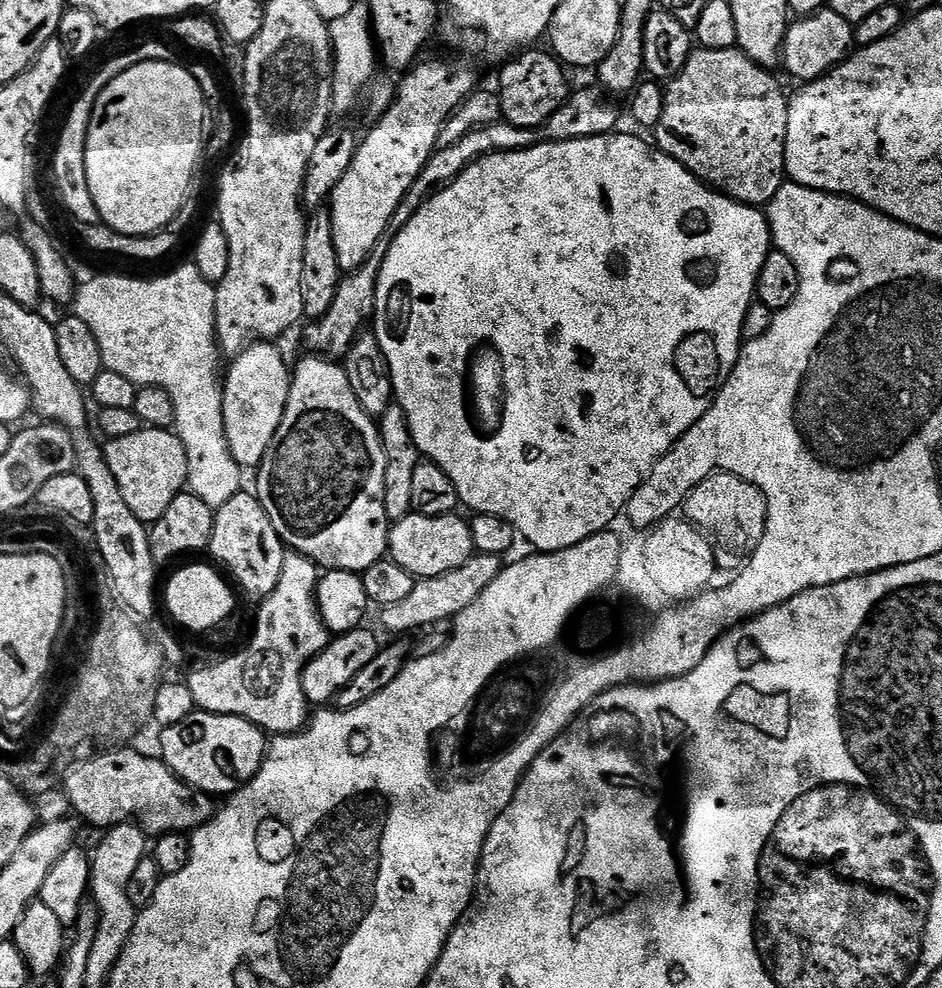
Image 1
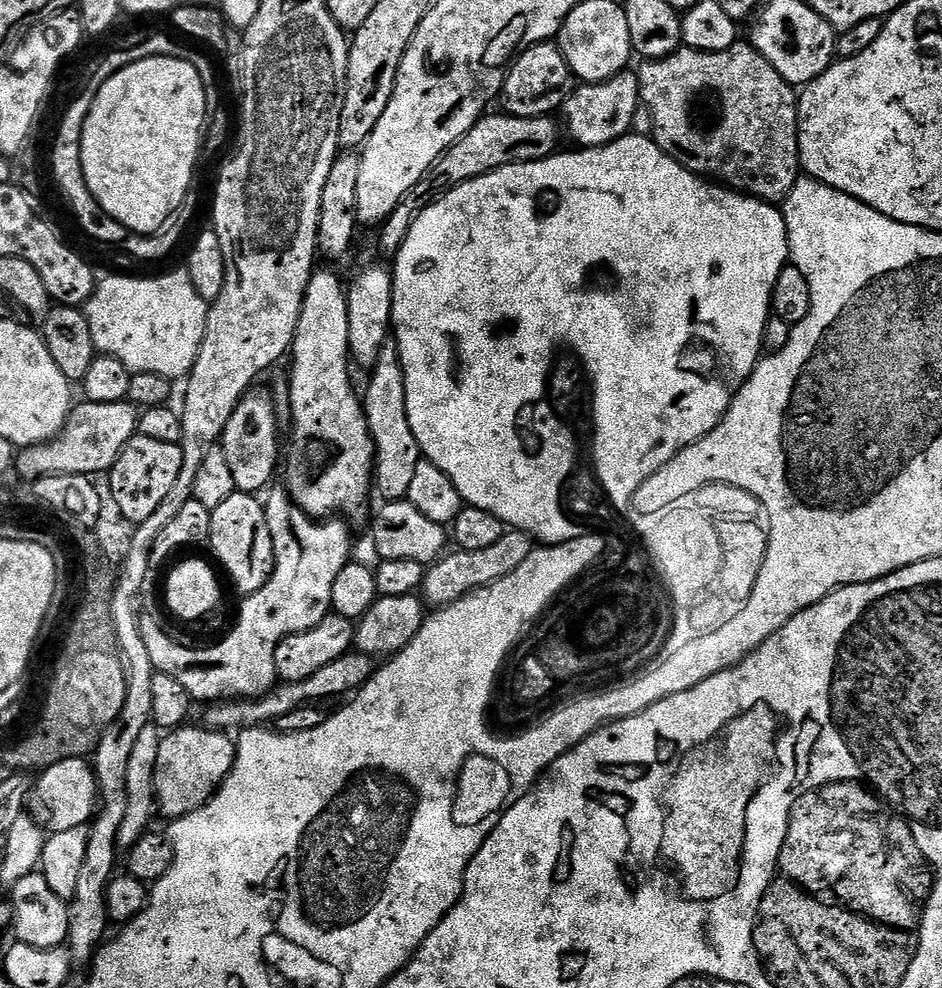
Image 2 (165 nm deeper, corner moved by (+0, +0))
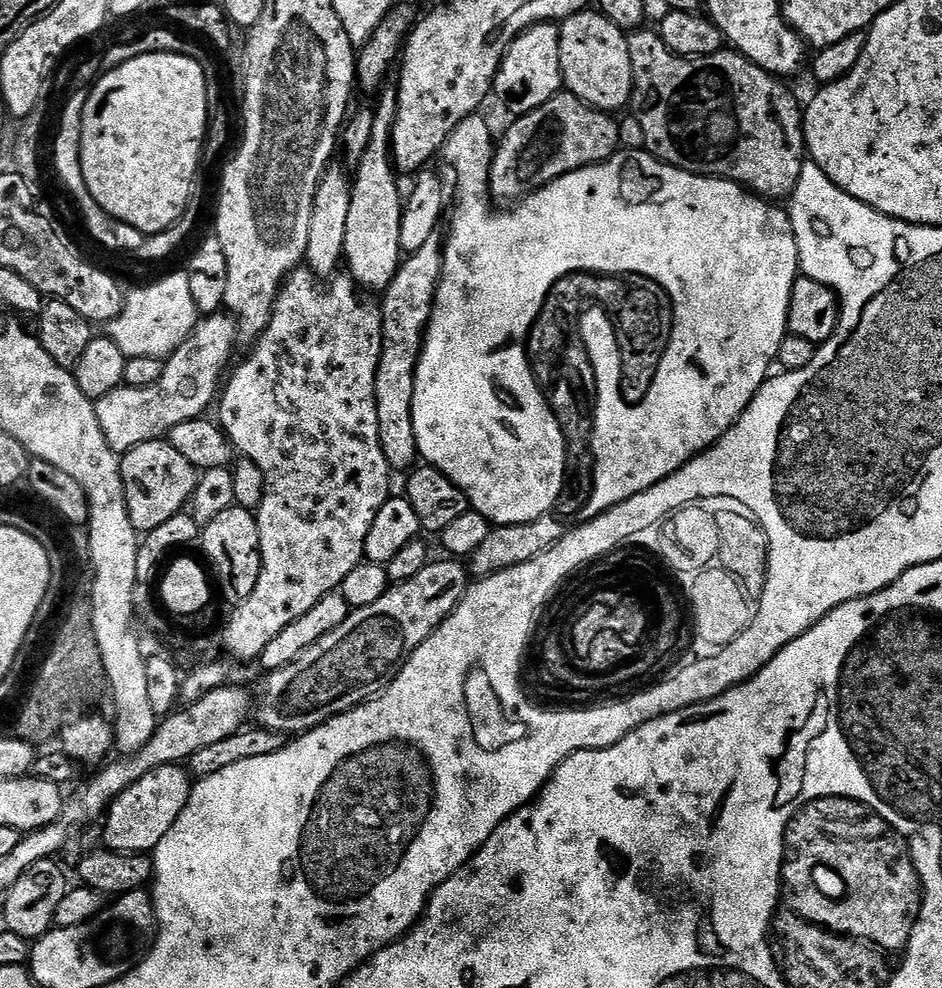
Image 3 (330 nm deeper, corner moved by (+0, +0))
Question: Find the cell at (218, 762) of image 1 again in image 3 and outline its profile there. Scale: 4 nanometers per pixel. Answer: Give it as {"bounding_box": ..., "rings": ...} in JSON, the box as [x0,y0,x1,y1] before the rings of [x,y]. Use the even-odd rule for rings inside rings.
{"bounding_box":[103,764,193,853],"rings":[[[179,764],[162,766],[158,770],[150,770],[146,778],[134,782],[121,796],[117,796],[108,805],[108,811],[103,817],[104,840],[111,851],[151,853],[170,834],[170,826],[178,822],[178,814],[188,805],[192,793],[193,781],[189,773]]]}

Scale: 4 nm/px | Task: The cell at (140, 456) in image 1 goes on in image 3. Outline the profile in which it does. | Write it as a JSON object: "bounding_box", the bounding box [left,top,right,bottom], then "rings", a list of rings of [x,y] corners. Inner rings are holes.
{"bounding_box":[120,439,198,534],"rings":[[[167,439],[151,440],[134,446],[123,453],[120,462],[122,486],[126,494],[126,506],[130,510],[130,522],[137,534],[147,534],[158,530],[162,522],[170,522],[178,513],[185,511],[191,501],[198,470]]]}

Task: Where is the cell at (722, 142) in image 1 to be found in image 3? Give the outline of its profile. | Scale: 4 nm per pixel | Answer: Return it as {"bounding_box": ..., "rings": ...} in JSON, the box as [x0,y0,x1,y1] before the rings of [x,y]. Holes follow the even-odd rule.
{"bounding_box":[627,30,806,202],"rings":[[[637,30],[627,33],[628,49],[630,50],[630,62],[632,63],[632,99],[631,111],[642,122],[642,130],[646,134],[644,148],[651,152],[658,160],[666,164],[672,164],[681,168],[683,172],[694,172],[697,176],[715,176],[721,180],[730,180],[734,184],[747,188],[749,192],[767,198],[772,202],[780,202],[791,197],[794,186],[798,186],[798,178],[802,174],[802,166],[806,163],[806,149],[804,146],[804,114],[802,104],[792,97],[792,92],[787,88],[787,83],[781,82],[777,77],[771,76],[766,70],[762,70],[754,62],[750,62],[735,50],[721,50],[709,56],[680,56],[672,52],[662,42],[659,31],[644,32]]]}

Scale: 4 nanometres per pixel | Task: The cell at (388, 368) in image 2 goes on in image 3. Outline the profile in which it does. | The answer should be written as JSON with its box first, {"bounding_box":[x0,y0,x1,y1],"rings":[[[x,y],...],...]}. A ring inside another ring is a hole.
{"bounding_box":[374,231,445,470],"rings":[[[434,231],[418,250],[405,255],[390,286],[384,288],[378,300],[382,318],[382,354],[374,378],[374,398],[378,406],[378,438],[382,442],[382,454],[386,454],[386,462],[392,470],[411,469],[418,460],[414,434],[414,382],[444,265],[444,241],[445,237]]]}

